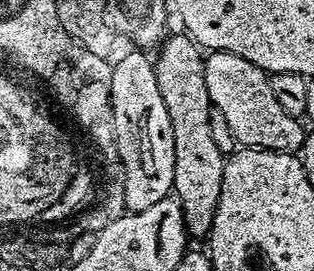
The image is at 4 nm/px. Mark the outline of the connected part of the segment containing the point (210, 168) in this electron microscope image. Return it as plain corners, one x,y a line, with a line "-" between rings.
167,34
157,48
153,60
156,85
160,85
160,97
164,97
164,109
168,109
168,121
172,121
174,142
174,190
177,195
187,232
191,236
209,236
210,226
216,213
216,205
222,184
224,153
212,138
208,125
210,98
208,85
204,85
204,51
189,34

